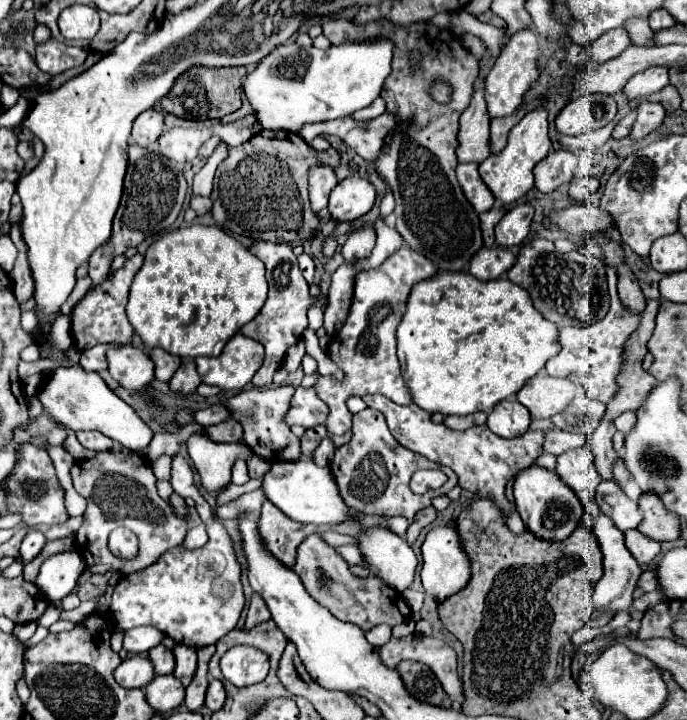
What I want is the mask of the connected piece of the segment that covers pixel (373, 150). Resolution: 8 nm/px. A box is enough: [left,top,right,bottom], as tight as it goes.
[297,111,397,167]

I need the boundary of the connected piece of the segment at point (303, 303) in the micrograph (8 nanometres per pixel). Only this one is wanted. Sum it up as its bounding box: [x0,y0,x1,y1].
[241,241,315,387]

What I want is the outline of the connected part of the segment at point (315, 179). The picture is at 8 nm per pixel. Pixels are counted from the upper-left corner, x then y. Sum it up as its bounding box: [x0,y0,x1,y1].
[309,165,337,213]

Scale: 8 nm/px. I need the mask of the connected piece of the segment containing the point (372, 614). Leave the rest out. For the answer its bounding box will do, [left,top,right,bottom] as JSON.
[293,535,411,631]

